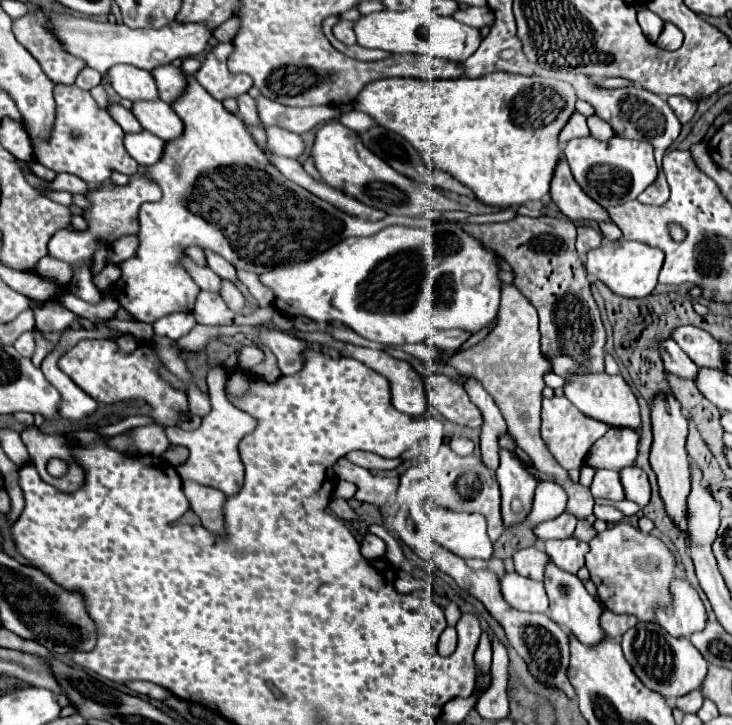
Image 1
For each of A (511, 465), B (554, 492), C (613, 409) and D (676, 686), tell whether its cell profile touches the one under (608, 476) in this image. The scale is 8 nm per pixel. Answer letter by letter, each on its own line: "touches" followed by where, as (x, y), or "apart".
A: apart
B: apart
C: apart
D: apart

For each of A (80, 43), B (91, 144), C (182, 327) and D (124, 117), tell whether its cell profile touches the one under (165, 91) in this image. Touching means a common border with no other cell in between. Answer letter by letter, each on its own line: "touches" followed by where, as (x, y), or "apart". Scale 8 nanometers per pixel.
A: touches (161, 65)
B: apart
C: apart
D: apart

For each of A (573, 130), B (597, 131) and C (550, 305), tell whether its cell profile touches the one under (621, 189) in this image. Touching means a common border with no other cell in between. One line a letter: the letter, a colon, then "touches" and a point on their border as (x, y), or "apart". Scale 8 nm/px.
A: touches (576, 137)
B: touches (600, 139)
C: apart

